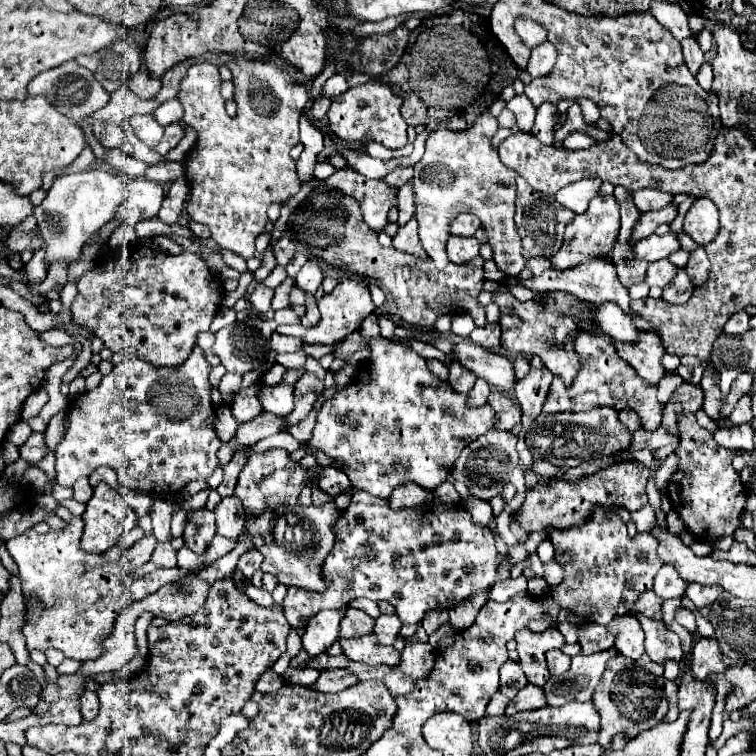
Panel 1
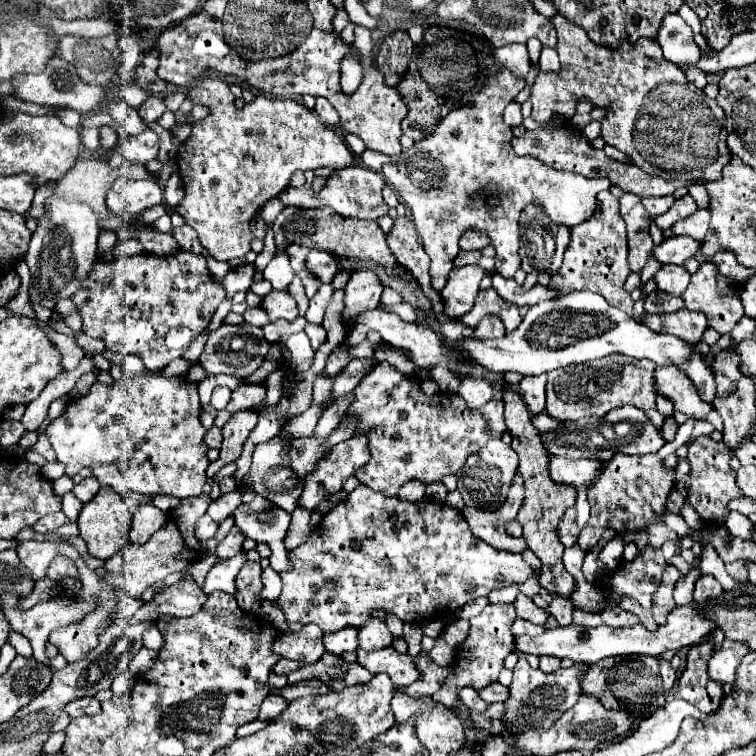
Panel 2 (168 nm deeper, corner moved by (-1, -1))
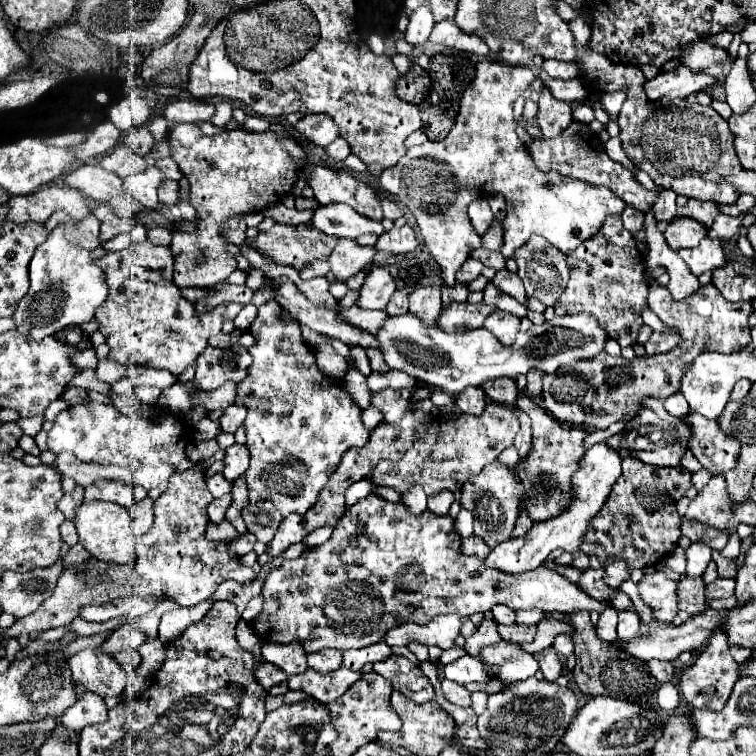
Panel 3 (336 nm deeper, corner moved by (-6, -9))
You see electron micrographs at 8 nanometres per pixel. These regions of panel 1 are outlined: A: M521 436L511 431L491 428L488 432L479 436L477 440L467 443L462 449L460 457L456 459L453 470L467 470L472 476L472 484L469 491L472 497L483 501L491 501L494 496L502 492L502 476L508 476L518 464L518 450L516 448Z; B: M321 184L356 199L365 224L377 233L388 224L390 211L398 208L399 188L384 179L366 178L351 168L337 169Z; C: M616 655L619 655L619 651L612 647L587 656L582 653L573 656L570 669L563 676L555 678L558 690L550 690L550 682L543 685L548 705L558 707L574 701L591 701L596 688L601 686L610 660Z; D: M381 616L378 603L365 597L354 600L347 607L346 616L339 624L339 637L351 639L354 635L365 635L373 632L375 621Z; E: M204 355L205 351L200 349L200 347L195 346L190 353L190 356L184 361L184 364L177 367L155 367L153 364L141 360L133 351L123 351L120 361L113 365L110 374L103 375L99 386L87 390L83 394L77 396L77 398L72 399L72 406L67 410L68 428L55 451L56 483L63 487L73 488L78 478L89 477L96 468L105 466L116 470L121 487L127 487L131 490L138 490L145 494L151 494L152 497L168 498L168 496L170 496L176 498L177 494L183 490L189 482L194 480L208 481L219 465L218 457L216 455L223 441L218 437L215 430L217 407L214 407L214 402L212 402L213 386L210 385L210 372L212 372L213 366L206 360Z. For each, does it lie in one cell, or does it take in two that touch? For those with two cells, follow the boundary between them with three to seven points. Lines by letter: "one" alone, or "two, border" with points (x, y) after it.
A: one
B: one
C: one
D: two, border (349, 607), (359, 608), (375, 618)
E: one

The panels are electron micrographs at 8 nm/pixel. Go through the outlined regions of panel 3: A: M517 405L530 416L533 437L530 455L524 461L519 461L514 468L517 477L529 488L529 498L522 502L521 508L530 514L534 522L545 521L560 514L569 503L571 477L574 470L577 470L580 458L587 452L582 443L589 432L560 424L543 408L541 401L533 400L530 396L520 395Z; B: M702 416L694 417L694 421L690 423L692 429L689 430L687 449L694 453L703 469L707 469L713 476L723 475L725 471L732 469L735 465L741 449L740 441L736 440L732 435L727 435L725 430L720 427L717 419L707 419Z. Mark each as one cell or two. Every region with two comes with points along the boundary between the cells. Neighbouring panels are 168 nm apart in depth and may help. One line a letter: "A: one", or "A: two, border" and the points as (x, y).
A: one
B: one

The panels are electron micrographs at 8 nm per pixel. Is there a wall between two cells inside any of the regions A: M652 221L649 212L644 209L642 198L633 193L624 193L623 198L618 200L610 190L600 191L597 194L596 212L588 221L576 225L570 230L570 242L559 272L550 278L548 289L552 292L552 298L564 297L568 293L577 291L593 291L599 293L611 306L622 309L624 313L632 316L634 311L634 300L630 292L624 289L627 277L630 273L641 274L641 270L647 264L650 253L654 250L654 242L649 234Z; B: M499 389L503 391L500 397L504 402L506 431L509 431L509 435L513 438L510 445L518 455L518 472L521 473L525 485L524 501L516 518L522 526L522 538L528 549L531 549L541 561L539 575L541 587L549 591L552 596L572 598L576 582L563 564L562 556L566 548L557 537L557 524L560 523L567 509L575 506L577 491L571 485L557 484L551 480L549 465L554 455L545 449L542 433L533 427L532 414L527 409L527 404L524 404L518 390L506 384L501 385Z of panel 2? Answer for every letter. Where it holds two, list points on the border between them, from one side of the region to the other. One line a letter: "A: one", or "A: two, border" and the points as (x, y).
A: two, border (620, 200), (619, 212), (625, 225), (627, 239), (627, 265), (632, 272)
B: one

